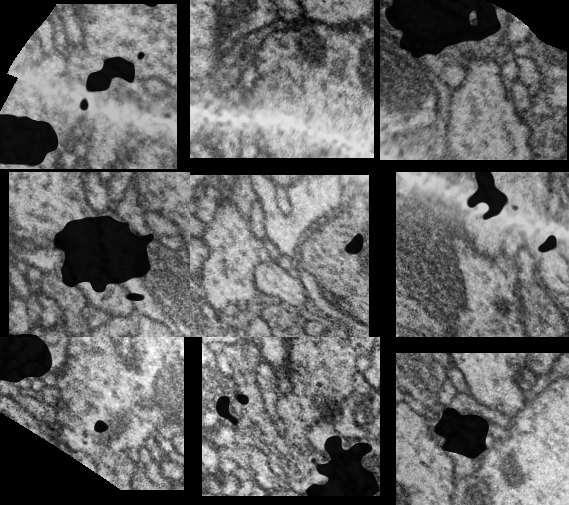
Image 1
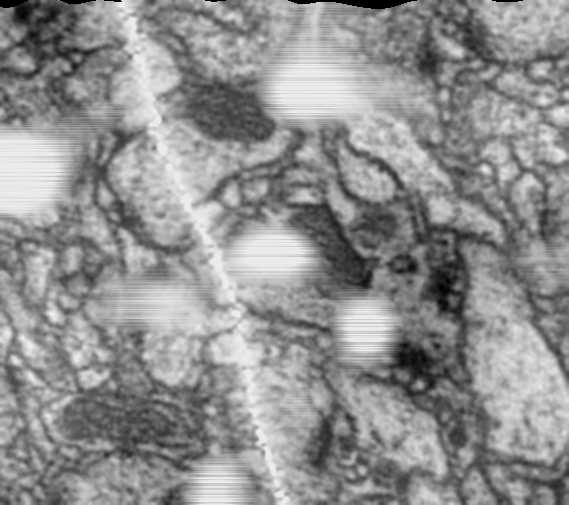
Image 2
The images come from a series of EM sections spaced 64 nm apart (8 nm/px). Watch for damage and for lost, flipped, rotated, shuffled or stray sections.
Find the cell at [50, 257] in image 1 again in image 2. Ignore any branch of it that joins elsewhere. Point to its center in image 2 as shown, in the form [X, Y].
[8, 426]

